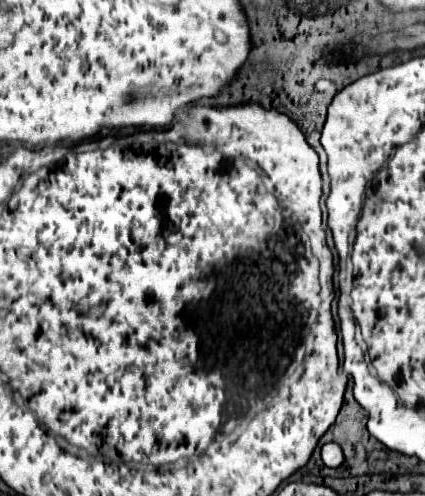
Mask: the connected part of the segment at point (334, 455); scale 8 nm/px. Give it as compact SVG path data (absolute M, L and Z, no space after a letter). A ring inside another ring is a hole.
M334 442L330 444L324 444L322 446L322 460L326 466L330 468L338 468L342 462L344 462L344 454L342 454L342 448Z

